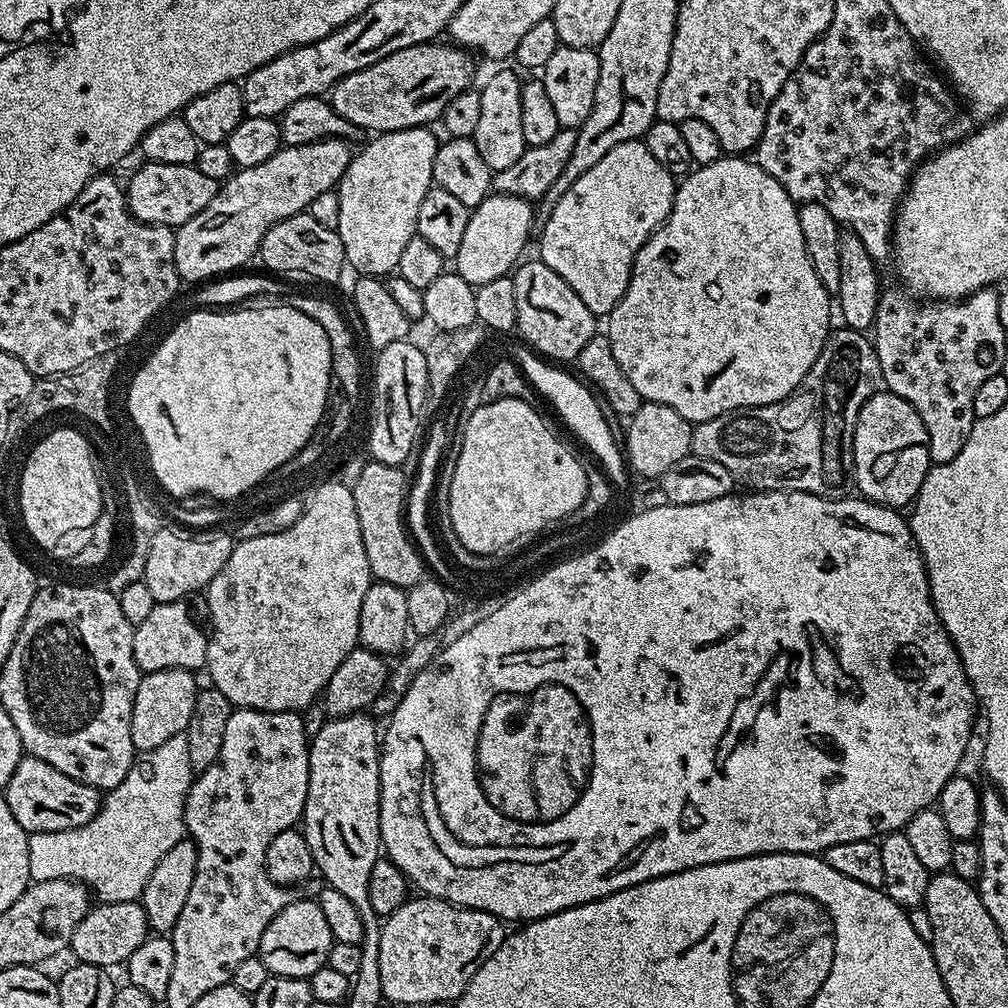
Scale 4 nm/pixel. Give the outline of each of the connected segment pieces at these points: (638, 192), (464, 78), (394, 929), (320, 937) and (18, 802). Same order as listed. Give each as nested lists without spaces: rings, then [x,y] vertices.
[[[640,140],[614,146],[614,150],[590,166],[590,170],[586,170],[586,174],[582,174],[582,178],[578,178],[578,182],[574,182],[566,194],[562,194],[558,206],[554,206],[550,218],[539,229],[539,260],[550,266],[550,270],[554,270],[554,274],[558,274],[558,278],[562,278],[562,282],[566,282],[566,286],[570,286],[570,290],[574,290],[574,294],[586,302],[593,316],[607,317],[614,306],[618,306],[622,294],[626,294],[638,250],[642,250],[645,242],[670,214],[676,197],[676,185],[674,177],[657,162],[654,154],[650,154]]]
[[[440,43],[415,44],[395,51],[387,58],[355,71],[354,74],[342,77],[328,96],[332,109],[358,130],[372,130],[374,134],[431,125],[434,123],[432,121],[437,121],[443,115],[450,101],[473,85],[471,82],[474,76],[475,57],[471,53],[454,44],[446,46]]]
[[[417,895],[415,898],[409,898],[404,901],[403,906],[398,910],[394,910],[383,921],[381,930],[381,946],[378,949],[378,963],[381,970],[382,990],[384,991],[383,999],[389,1004],[444,1004],[447,1002],[455,1002],[459,996],[464,993],[466,986],[474,978],[474,974],[482,966],[482,962],[486,962],[486,958],[490,958],[490,954],[494,954],[494,950],[498,950],[498,946],[502,946],[506,935],[505,925],[494,914],[483,912],[482,910],[474,910],[473,908],[462,908],[459,904],[451,904],[448,900],[438,900],[434,896]]]
[[[301,898],[288,903],[270,926],[266,926],[258,955],[271,975],[307,978],[327,965],[333,943],[330,926],[319,903],[315,899]]]
[[[29,755],[18,762],[18,768],[3,789],[2,795],[8,799],[10,814],[18,818],[18,826],[22,826],[29,834],[61,832],[86,826],[86,822],[100,813],[102,803],[101,789],[91,788],[74,778],[66,778],[66,774],[54,770],[54,766]]]

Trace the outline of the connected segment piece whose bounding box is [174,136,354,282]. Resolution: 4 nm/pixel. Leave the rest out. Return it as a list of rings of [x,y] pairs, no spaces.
[[[329,136],[323,140],[315,140],[312,144],[284,146],[272,157],[259,163],[258,166],[233,171],[219,185],[210,206],[206,206],[206,210],[194,214],[194,218],[190,218],[185,224],[175,229],[174,258],[181,281],[200,280],[198,282],[208,282],[213,278],[220,278],[225,274],[232,274],[243,269],[240,267],[251,256],[253,259],[259,253],[262,238],[266,234],[266,230],[270,230],[270,226],[307,210],[310,202],[314,202],[314,198],[318,198],[318,194],[333,191],[339,185],[344,171],[348,169],[348,163],[352,161],[354,155],[353,149],[348,149],[348,144],[347,139]]]

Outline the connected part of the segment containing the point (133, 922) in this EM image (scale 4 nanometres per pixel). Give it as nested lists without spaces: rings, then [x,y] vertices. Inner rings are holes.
[[[131,900],[130,902],[114,902],[113,904],[97,903],[89,907],[88,912],[78,922],[72,935],[70,952],[76,955],[75,959],[82,964],[93,964],[105,970],[115,969],[115,964],[123,965],[142,946],[142,942],[150,934],[146,910],[143,903]]]

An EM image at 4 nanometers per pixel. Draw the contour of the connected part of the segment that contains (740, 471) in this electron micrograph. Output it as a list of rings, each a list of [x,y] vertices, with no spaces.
[[[837,327],[822,346],[806,378],[802,378],[787,400],[781,400],[779,404],[763,404],[760,408],[741,408],[739,412],[727,412],[695,425],[691,455],[722,462],[733,478],[749,484],[747,487],[752,490],[809,492],[815,496],[827,496],[829,500],[847,497],[854,488],[852,439],[856,419],[865,402],[878,391],[881,380],[873,341],[853,328]]]

